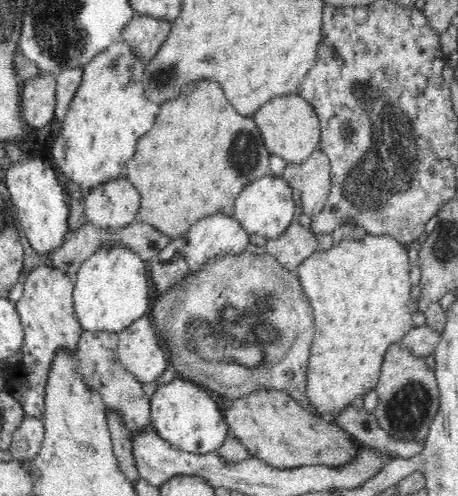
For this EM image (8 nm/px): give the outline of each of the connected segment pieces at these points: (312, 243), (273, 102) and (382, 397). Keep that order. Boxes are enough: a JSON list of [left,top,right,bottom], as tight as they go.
[[265,221,318,270],[253,92,321,164],[374,342,439,442]]

